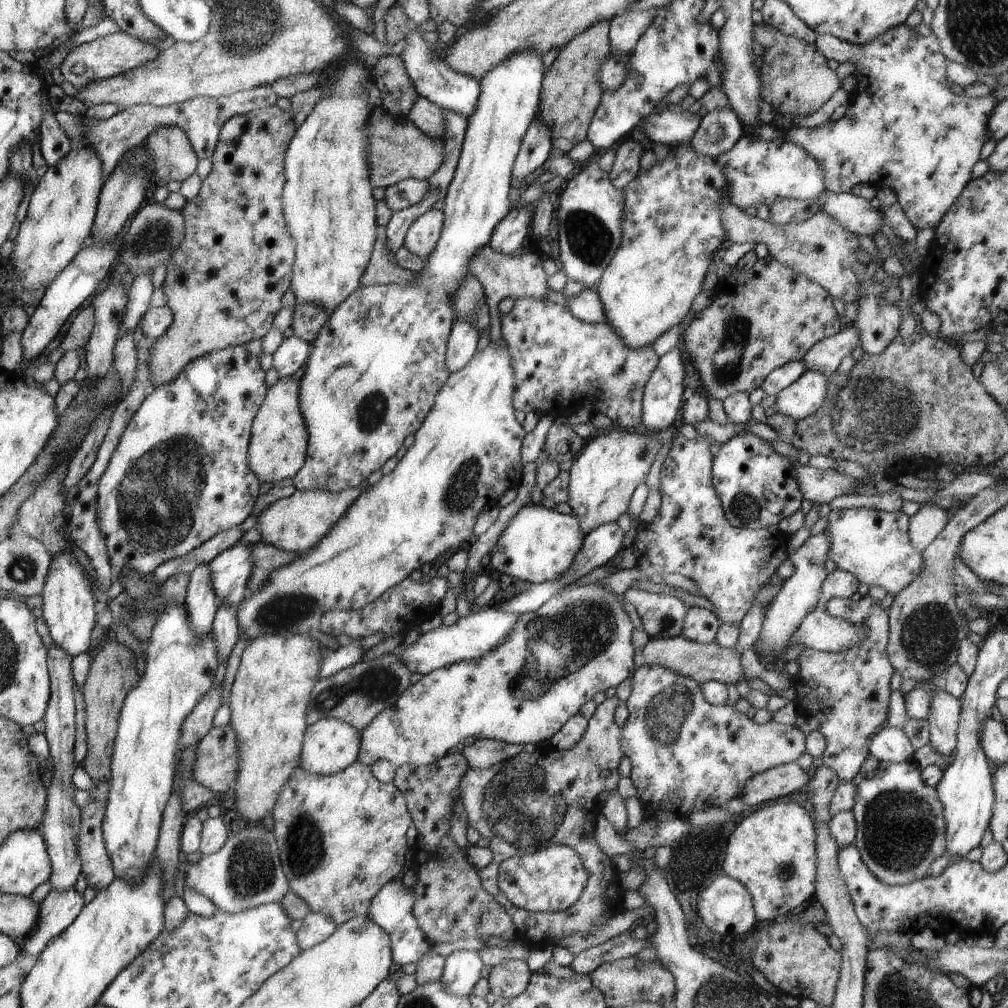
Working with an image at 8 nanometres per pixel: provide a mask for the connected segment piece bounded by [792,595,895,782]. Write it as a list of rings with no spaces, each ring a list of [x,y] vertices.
[[[869,595],[862,597],[857,602],[853,602],[850,598],[836,597],[828,602],[827,610],[831,616],[850,620],[858,626],[864,626],[868,630],[868,636],[866,636],[866,640],[862,640],[862,644],[857,644],[856,647],[852,647],[843,653],[825,653],[812,648],[804,649],[798,657],[799,670],[792,678],[792,686],[795,688],[794,701],[800,712],[816,718],[819,731],[824,735],[825,749],[819,763],[831,768],[838,775],[840,781],[848,782],[848,780],[857,778],[864,760],[868,758],[869,744],[874,735],[887,724],[892,693],[890,679],[895,668],[887,655],[889,620],[885,607],[880,604],[880,600]]]

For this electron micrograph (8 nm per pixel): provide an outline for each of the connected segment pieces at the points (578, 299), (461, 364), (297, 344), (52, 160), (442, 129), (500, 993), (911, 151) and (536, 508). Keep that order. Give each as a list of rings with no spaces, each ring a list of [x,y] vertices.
[[[595,288],[585,289],[576,296],[565,296],[566,308],[578,320],[586,321],[590,324],[598,324],[598,322],[608,323],[604,306],[600,302],[600,297]]]
[[[455,320],[449,336],[448,367],[450,374],[460,372],[478,352],[480,331],[468,320]]]
[[[290,336],[282,341],[278,350],[273,352],[272,366],[278,372],[280,378],[292,376],[298,368],[308,362],[310,346],[299,336]]]
[[[46,112],[39,128],[40,152],[49,167],[60,164],[60,160],[64,160],[72,148],[72,142],[58,124],[55,113]]]
[[[420,98],[414,103],[408,113],[408,119],[413,121],[422,132],[434,138],[443,140],[446,132],[446,120],[443,110],[427,98]]]
[[[509,961],[494,966],[487,979],[494,996],[513,999],[526,990],[532,976],[533,972],[525,962]]]
[[[923,21],[915,26],[909,27],[907,24],[900,24],[896,28],[891,28],[880,34],[878,38],[867,42],[866,44],[852,44],[849,41],[844,41],[834,35],[817,35],[816,46],[826,55],[828,60],[835,60],[839,63],[852,63],[855,67],[857,78],[857,85],[851,96],[850,103],[847,105],[848,109],[844,114],[844,117],[838,121],[826,122],[819,127],[792,127],[784,132],[782,138],[792,142],[792,144],[801,145],[802,148],[809,152],[814,160],[821,164],[821,167],[825,171],[825,187],[826,191],[834,193],[848,194],[852,192],[852,188],[856,184],[871,184],[877,190],[881,188],[890,188],[897,194],[897,201],[904,210],[904,214],[909,218],[912,226],[917,231],[922,228],[934,227],[940,223],[942,217],[948,212],[948,209],[954,201],[960,196],[960,193],[968,181],[972,179],[972,167],[980,158],[980,150],[984,143],[987,142],[986,138],[986,126],[988,124],[988,118],[992,114],[995,103],[992,96],[986,95],[984,98],[970,98],[966,95],[958,96],[958,92],[954,92],[954,88],[951,88],[952,82],[948,80],[946,76],[946,59],[945,54],[942,52],[940,40],[938,36],[934,34],[930,25],[925,24]]]
[[[530,502],[508,522],[498,544],[490,552],[490,562],[494,570],[518,580],[531,583],[558,580],[558,576],[565,575],[573,567],[577,552],[584,546],[585,535],[577,516],[560,513],[548,504]]]

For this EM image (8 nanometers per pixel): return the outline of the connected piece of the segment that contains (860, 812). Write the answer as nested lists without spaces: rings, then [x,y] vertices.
[[[914,758],[898,764],[878,761],[874,776],[862,777],[858,783],[857,802],[856,806],[852,807],[857,824],[853,844],[861,851],[862,860],[870,872],[890,886],[906,886],[926,877],[932,862],[946,852],[945,808],[942,808],[937,788],[922,780],[921,770]]]

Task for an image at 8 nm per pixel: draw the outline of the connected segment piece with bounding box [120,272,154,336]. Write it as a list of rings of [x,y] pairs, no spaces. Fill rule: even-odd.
[[[141,272],[140,276],[133,278],[133,283],[129,288],[129,304],[125,318],[122,319],[121,335],[126,332],[134,334],[142,317],[150,307],[150,298],[152,298],[152,277],[148,272]]]

